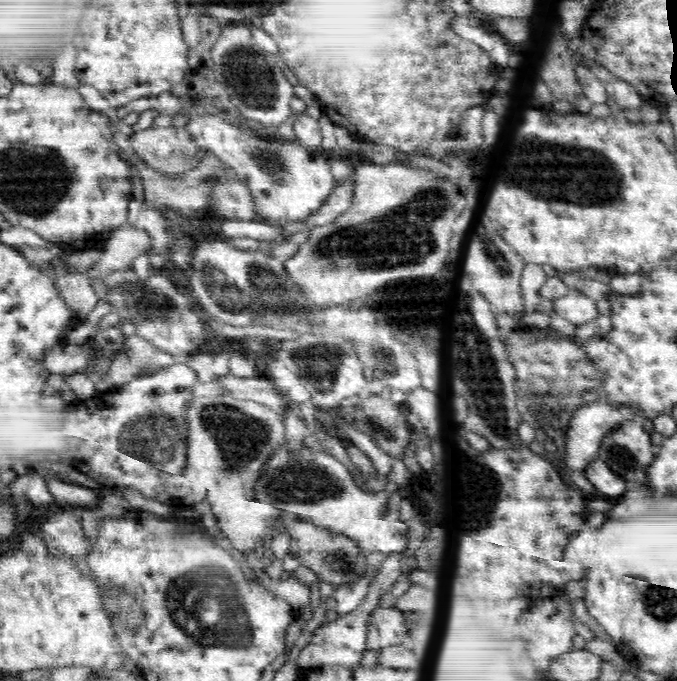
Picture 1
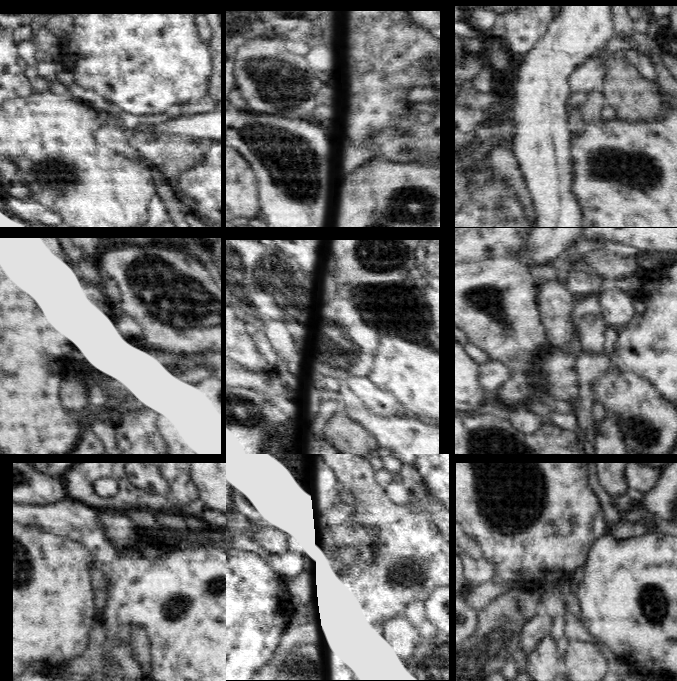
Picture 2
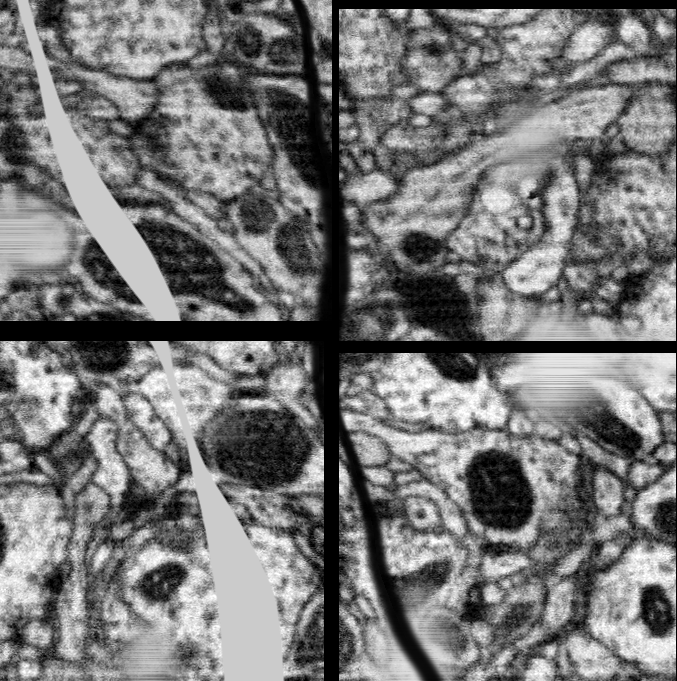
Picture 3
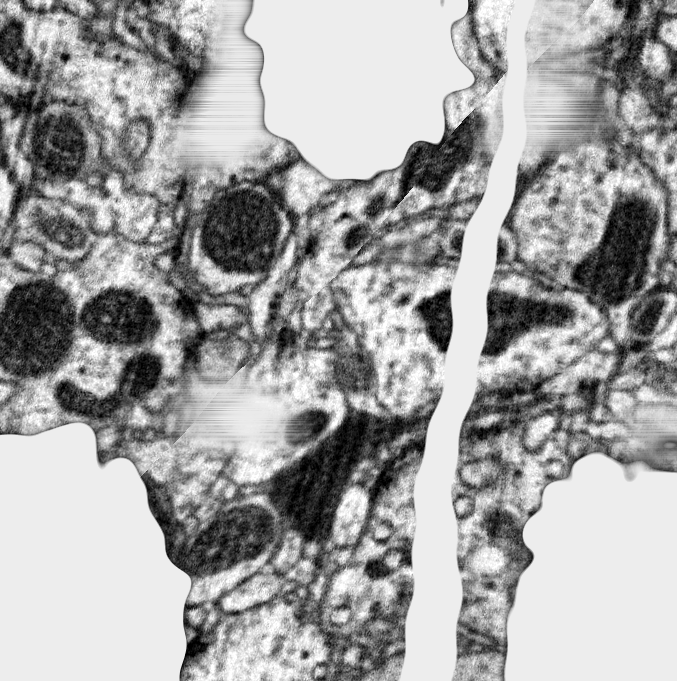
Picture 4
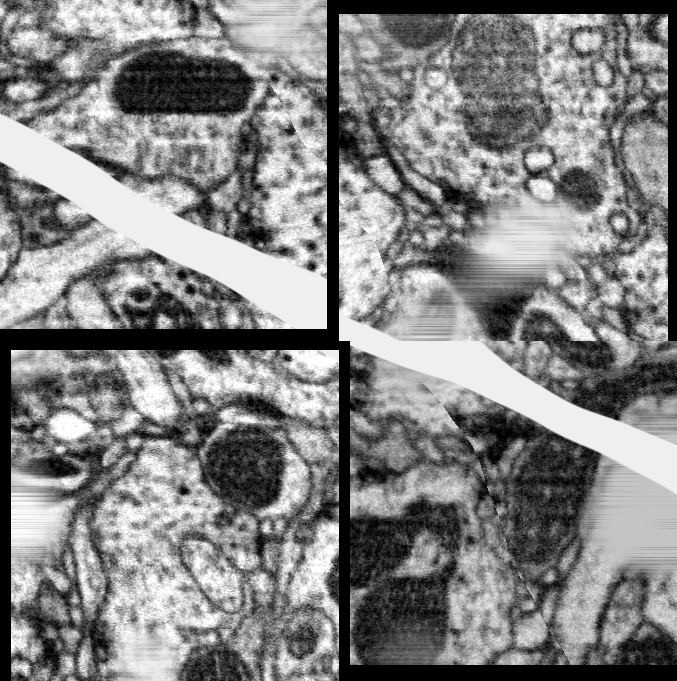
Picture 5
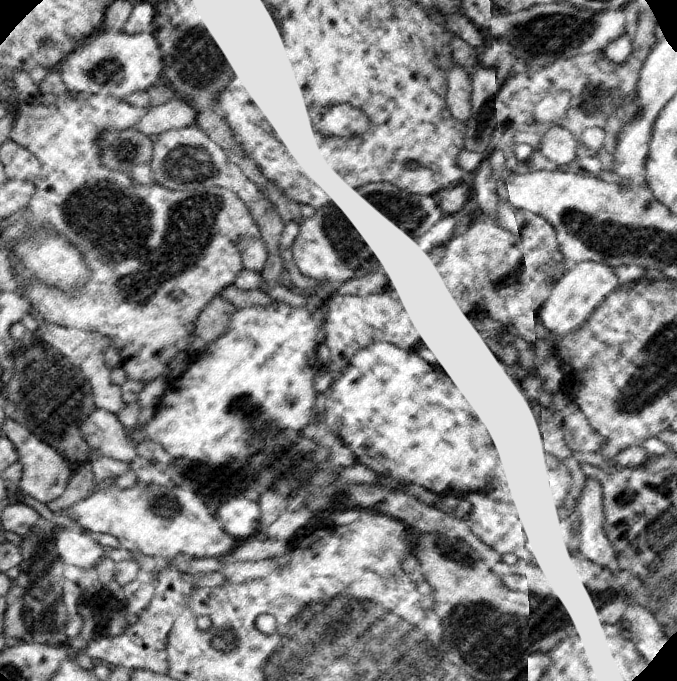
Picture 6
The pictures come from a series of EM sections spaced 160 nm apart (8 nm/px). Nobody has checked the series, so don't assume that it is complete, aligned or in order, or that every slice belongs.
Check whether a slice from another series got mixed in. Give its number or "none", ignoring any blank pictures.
none

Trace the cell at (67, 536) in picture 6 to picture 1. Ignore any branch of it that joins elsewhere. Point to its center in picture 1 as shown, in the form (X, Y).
(574, 307)

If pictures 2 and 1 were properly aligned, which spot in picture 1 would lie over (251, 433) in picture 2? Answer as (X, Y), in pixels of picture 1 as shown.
(227, 435)

